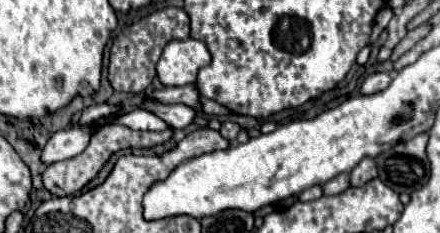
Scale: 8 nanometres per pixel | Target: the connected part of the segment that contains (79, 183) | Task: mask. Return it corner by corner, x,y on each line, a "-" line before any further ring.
107,125
99,131
95,131
91,135
91,141
87,145
87,149
73,157
73,159
67,159
67,161
57,161
57,163
51,163
45,173
43,173
43,185
49,193
57,195
57,197
67,197
67,195
75,195
77,191
81,191
89,181
93,181
97,177
97,173
103,169
103,165
107,163
107,159
115,153
115,151
121,151
121,149
129,149
129,147
141,147
141,149
151,149
159,143
165,143
171,139
171,129
165,129
161,133
153,133
153,131
133,131
125,125

